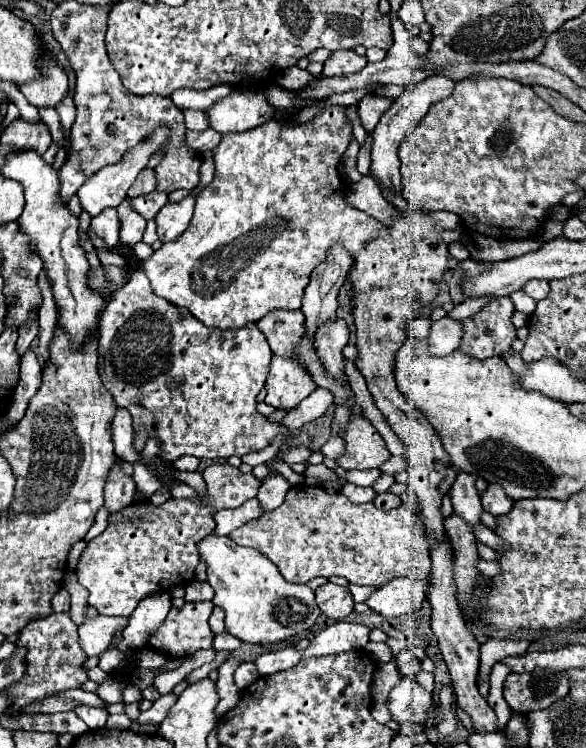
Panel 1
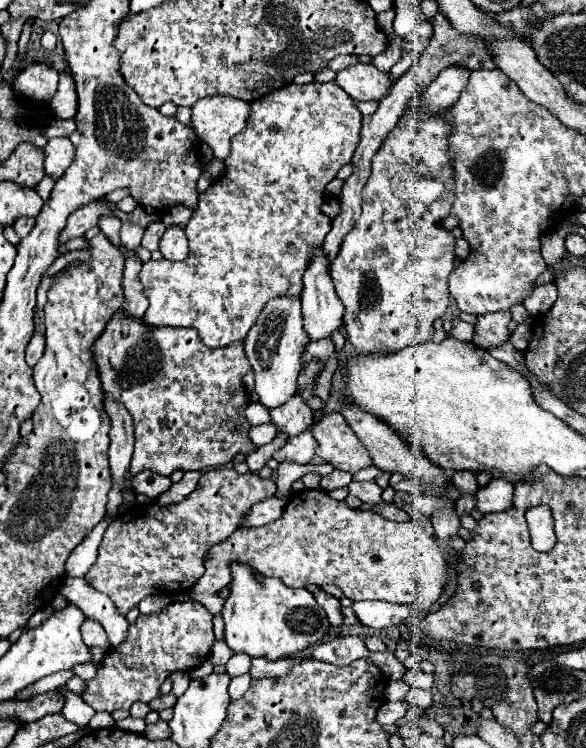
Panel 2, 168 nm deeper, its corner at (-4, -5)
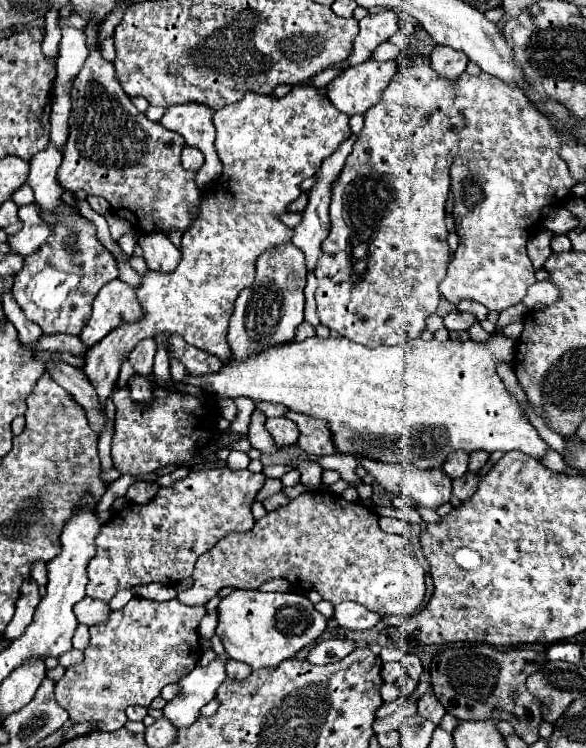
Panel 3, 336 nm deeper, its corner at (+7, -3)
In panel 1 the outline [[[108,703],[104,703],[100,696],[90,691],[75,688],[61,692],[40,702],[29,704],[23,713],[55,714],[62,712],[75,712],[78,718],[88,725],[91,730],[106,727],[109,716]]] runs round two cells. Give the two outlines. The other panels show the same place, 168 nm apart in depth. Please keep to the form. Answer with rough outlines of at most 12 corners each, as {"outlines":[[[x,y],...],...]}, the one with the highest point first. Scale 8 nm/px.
{"outlines":[[[75,688],[29,704],[23,713],[75,712],[108,709],[100,696]],[[78,706],[75,714],[91,728],[106,727],[107,710]]]}

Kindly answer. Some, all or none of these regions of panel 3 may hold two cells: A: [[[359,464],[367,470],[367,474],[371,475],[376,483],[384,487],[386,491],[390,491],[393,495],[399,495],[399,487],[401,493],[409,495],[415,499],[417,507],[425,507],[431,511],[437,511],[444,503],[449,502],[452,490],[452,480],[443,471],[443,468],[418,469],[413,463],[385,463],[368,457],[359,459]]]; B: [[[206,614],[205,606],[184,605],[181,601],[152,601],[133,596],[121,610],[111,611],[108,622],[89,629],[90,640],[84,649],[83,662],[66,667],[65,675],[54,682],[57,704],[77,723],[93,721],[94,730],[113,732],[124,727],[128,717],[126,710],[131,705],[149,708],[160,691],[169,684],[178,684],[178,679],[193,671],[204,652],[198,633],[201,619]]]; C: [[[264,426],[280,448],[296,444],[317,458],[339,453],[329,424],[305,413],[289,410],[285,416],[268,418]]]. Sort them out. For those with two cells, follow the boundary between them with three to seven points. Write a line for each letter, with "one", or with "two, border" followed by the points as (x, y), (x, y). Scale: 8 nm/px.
A: one
B: one
C: two, border (283, 416), (290, 418), (297, 427), (299, 434), (295, 441), (296, 443)

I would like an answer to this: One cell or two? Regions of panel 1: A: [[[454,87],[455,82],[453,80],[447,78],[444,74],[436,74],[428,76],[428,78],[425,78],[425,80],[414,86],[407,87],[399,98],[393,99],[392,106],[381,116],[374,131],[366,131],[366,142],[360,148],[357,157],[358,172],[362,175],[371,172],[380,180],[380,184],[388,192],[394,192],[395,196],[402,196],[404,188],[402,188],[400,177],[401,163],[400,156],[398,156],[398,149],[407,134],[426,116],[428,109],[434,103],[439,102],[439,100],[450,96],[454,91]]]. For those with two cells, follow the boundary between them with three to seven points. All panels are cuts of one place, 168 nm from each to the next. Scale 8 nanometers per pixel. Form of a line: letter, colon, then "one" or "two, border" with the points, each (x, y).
A: two, border (372, 132), (370, 152), (370, 171)

